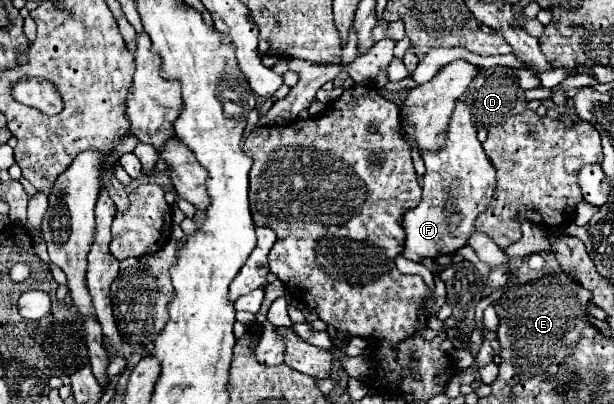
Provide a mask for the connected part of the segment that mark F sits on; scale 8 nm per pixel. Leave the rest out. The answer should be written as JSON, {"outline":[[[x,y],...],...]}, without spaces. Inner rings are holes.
{"outline":[[[457,101],[449,131],[445,135],[445,147],[437,153],[423,153],[423,161],[427,167],[427,173],[423,177],[423,197],[421,203],[405,213],[403,227],[407,233],[405,241],[405,251],[403,257],[415,263],[421,263],[423,259],[431,259],[435,265],[433,275],[437,277],[445,265],[439,265],[435,259],[441,255],[455,255],[457,249],[465,247],[471,233],[475,233],[473,221],[475,217],[483,211],[483,203],[491,197],[491,189],[495,185],[495,169],[491,161],[487,159],[481,143],[477,141],[477,131],[471,123],[471,111],[463,101]],[[459,181],[457,187],[457,197],[455,197],[455,213],[461,213],[463,219],[457,225],[455,231],[449,231],[449,215],[447,215],[447,205],[449,205],[449,191],[451,183]]]}

